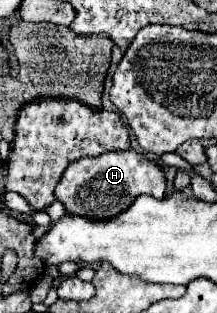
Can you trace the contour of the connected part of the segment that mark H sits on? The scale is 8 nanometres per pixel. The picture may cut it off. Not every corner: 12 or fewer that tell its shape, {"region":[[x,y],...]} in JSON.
{"region":[[136,153],[72,161],[56,187],[70,215],[124,213],[164,199],[156,161]]}

